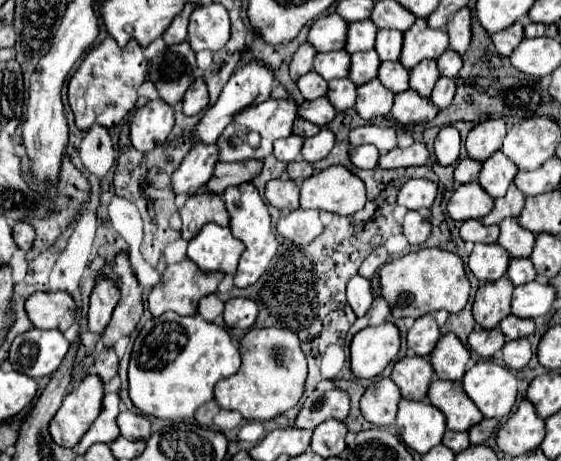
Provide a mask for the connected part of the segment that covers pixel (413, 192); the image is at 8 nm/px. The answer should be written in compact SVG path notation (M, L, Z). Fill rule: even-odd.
M409 179L399 195L397 205L403 205L407 209L429 209L437 195L437 183L427 179Z

